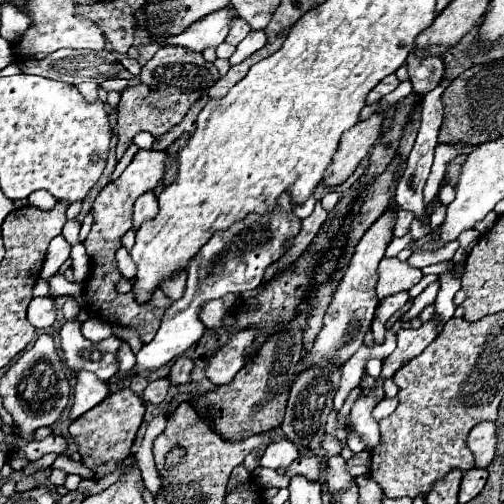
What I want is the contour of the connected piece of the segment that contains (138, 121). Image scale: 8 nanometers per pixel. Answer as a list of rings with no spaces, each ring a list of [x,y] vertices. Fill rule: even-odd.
[[[165,45],[161,47],[151,61],[147,61],[141,69],[139,75],[139,85],[127,87],[121,93],[121,101],[117,105],[119,109],[119,119],[115,127],[117,135],[117,147],[115,147],[115,157],[117,161],[123,157],[125,149],[131,145],[133,135],[137,131],[149,131],[155,137],[165,135],[171,127],[179,125],[185,113],[191,109],[191,105],[209,89],[217,83],[219,73],[213,63],[207,63],[203,55],[191,53],[189,49]],[[155,85],[155,89],[151,89]]]

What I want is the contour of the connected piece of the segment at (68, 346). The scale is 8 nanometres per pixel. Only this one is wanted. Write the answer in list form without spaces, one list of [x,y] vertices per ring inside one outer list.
[[[67,321],[59,329],[59,339],[63,361],[75,377],[79,375],[79,371],[91,371],[101,381],[107,381],[119,371],[115,363],[115,353],[121,341],[117,337],[109,337],[101,343],[91,343],[83,337],[79,321]]]

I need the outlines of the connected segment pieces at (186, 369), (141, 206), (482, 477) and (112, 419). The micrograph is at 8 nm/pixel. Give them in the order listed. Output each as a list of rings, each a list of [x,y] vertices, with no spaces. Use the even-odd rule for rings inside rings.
[[[179,357],[175,359],[175,363],[171,365],[171,371],[169,371],[169,383],[171,385],[183,385],[189,381],[189,373],[193,369],[193,361],[187,359],[187,357]]]
[[[147,191],[145,195],[141,195],[135,201],[135,211],[133,211],[133,229],[139,229],[145,221],[153,219],[157,215],[159,207],[157,207],[157,199],[153,195],[153,191]]]
[[[469,469],[469,471],[463,475],[463,481],[461,481],[459,503],[471,501],[471,499],[483,489],[485,481],[487,481],[487,471],[485,471],[485,469]]]
[[[121,389],[107,395],[99,405],[95,405],[69,425],[69,437],[77,445],[83,465],[95,473],[93,479],[101,479],[103,475],[115,473],[119,465],[127,459],[137,429],[143,423],[143,415],[145,415],[143,399],[135,395],[131,389]]]

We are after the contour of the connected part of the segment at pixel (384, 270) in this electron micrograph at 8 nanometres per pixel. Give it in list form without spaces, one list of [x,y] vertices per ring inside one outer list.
[[[385,257],[379,263],[379,283],[375,285],[375,295],[381,301],[389,295],[411,289],[415,283],[421,281],[421,277],[423,277],[421,269],[411,267],[407,261]]]

